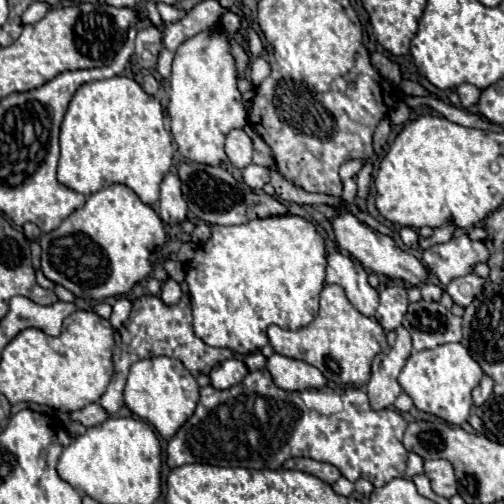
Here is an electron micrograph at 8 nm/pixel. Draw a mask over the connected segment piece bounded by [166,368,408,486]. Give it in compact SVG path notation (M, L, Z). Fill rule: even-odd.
M266 368L250 372L240 384L226 390L216 390L212 386L206 386L200 390L200 402L192 418L168 442L166 464L170 468L182 466L182 464L194 464L194 462L216 466L216 458L218 458L218 466L278 470L288 458L306 456L312 460L334 464L336 468L340 468L342 476L348 478L350 482L364 478L374 486L384 486L388 484L388 480L402 478L406 470L406 460L408 460L408 450L404 448L402 438L408 422L402 418L398 410L392 410L392 408L372 410L366 392L360 388L344 390L342 398L344 398L344 410L332 416L324 416L316 410L306 408L306 404L300 398L300 392L286 392L278 388L272 382L272 376Z

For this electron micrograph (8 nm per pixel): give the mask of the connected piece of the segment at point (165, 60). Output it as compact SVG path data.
M166 48L160 52L160 56L158 56L158 72L160 72L162 78L168 78L170 76L172 58L174 58L174 54L170 50L166 50Z

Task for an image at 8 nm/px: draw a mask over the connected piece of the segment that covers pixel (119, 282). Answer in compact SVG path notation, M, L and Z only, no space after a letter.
M112 184L88 196L86 204L64 218L56 230L40 236L42 272L76 298L106 300L130 292L152 272L154 250L164 246L164 240L166 232L160 216L134 190Z

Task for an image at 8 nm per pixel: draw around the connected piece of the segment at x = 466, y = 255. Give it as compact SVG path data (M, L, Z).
M460 234L446 244L434 244L422 252L422 260L444 286L458 276L470 274L476 264L488 262L488 258L490 252L486 244L470 240L468 234Z

